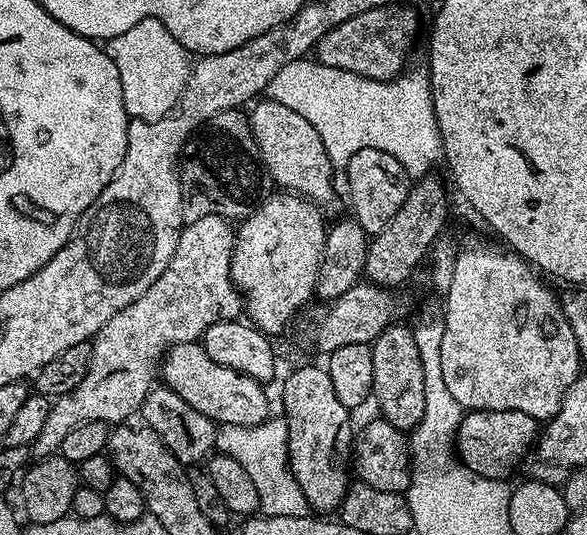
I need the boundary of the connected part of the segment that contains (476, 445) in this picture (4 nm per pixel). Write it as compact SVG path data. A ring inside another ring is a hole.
M466 411L458 426L456 454L465 467L472 469L472 473L476 473L480 477L488 477L489 479L505 480L507 478L506 474L517 463L519 466L525 460L539 434L539 420L533 419L528 413L520 413L519 411Z

